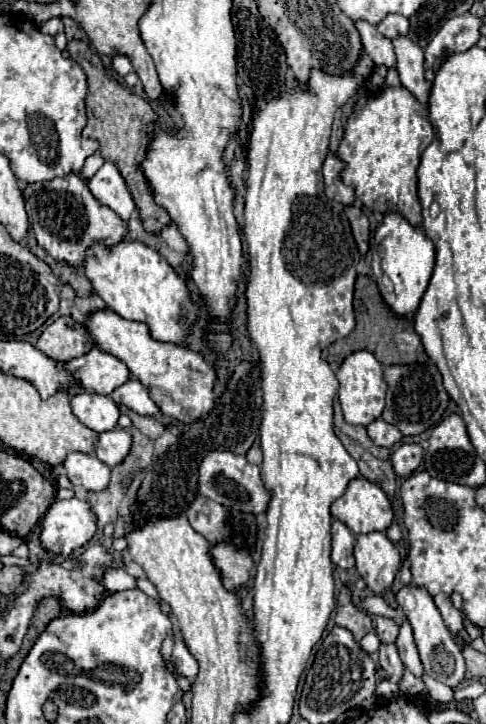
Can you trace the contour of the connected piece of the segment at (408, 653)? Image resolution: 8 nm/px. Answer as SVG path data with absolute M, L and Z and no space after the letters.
M405 620L405 624L399 628L399 638L397 638L397 650L399 650L399 656L405 664L405 668L415 674L417 678L423 678L425 670L423 670L423 664L419 660L419 654L417 654L417 646L415 646L415 640L413 640L413 630L409 626L409 622Z

